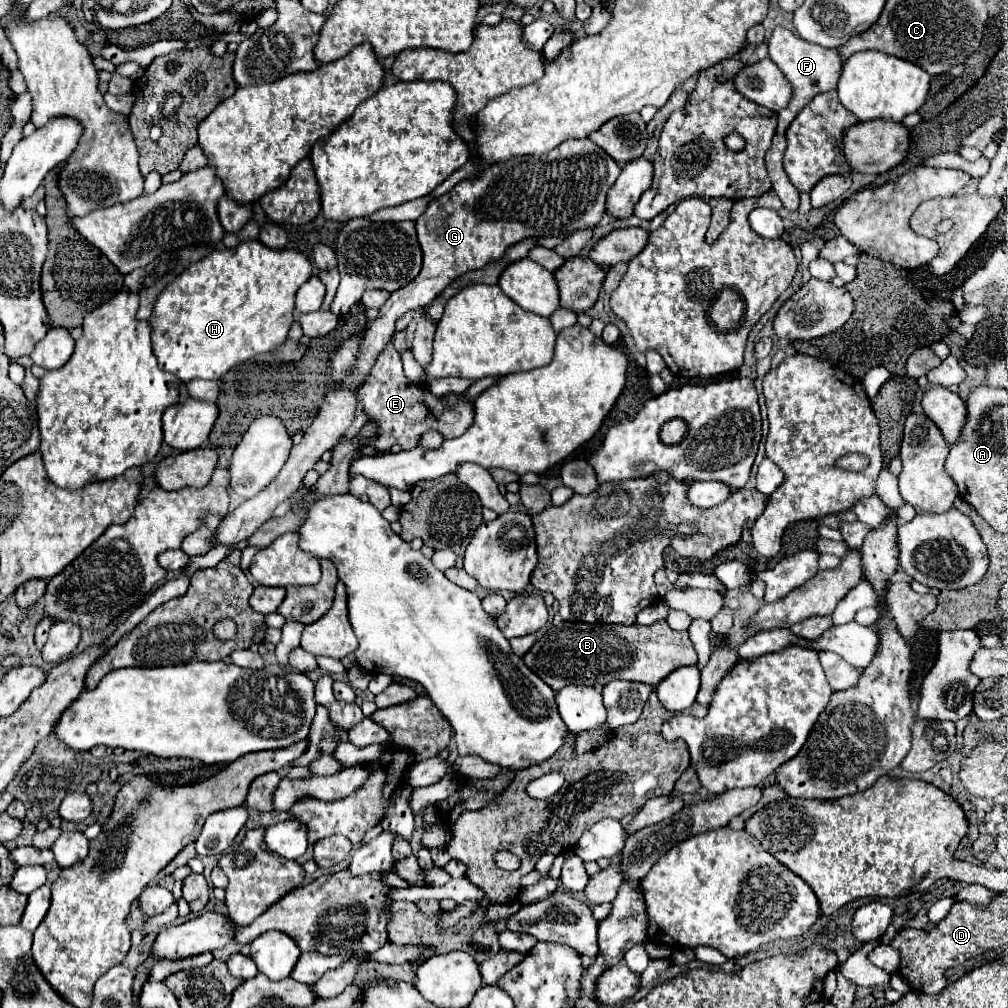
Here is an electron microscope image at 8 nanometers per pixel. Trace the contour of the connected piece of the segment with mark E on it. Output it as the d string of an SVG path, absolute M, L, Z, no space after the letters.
M394 336L386 344L386 348L378 354L372 370L356 388L354 396L362 404L368 422L376 424L376 434L372 438L362 438L362 442L380 452L390 450L394 444L400 444L404 448L416 446L420 436L430 430L436 430L446 438L462 436L474 422L474 404L468 402L466 398L462 398L456 406L450 406L446 402L446 396L434 396L420 384L410 382L404 376L400 354L394 348Z

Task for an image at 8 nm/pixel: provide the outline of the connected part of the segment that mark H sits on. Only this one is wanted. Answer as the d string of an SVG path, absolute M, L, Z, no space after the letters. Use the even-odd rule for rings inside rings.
M246 240L236 248L212 250L200 262L188 266L162 294L158 296L154 310L148 318L152 328L152 350L158 358L158 366L172 372L182 382L194 378L218 380L230 368L252 360L260 352L272 352L278 348L294 320L296 290L312 276L310 260L294 250L268 250L258 240Z

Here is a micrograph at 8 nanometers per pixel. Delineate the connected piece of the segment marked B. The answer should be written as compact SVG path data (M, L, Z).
M560 622L542 632L522 660L558 692L572 682L582 686L606 686L612 680L634 680L656 686L676 668L694 666L698 654L688 638L688 630L672 630L666 622L656 622L654 626Z

